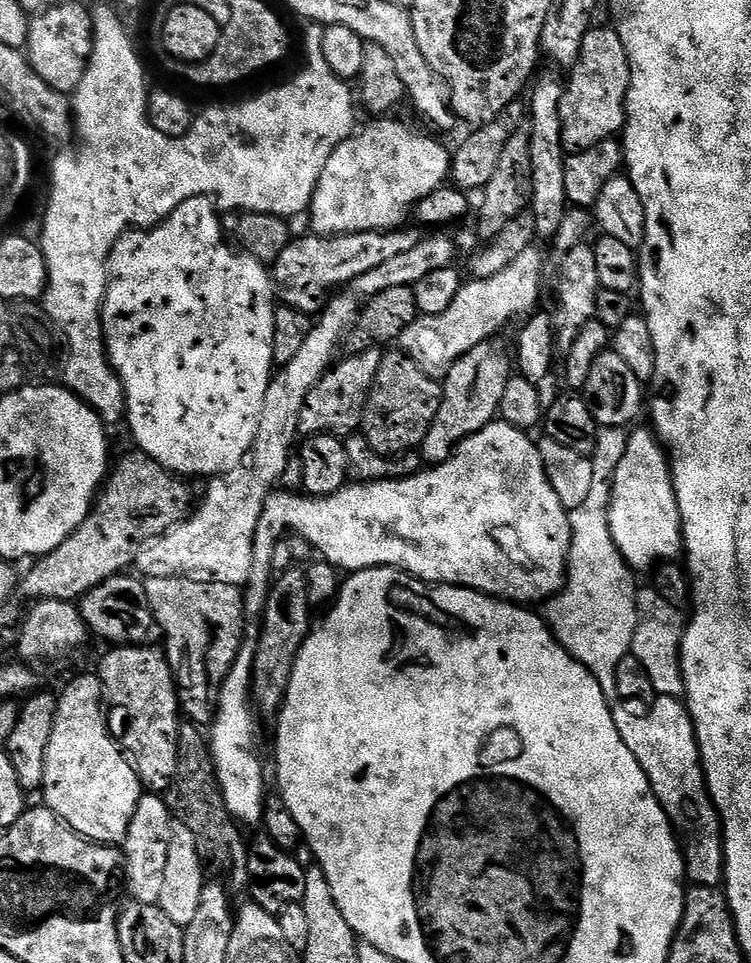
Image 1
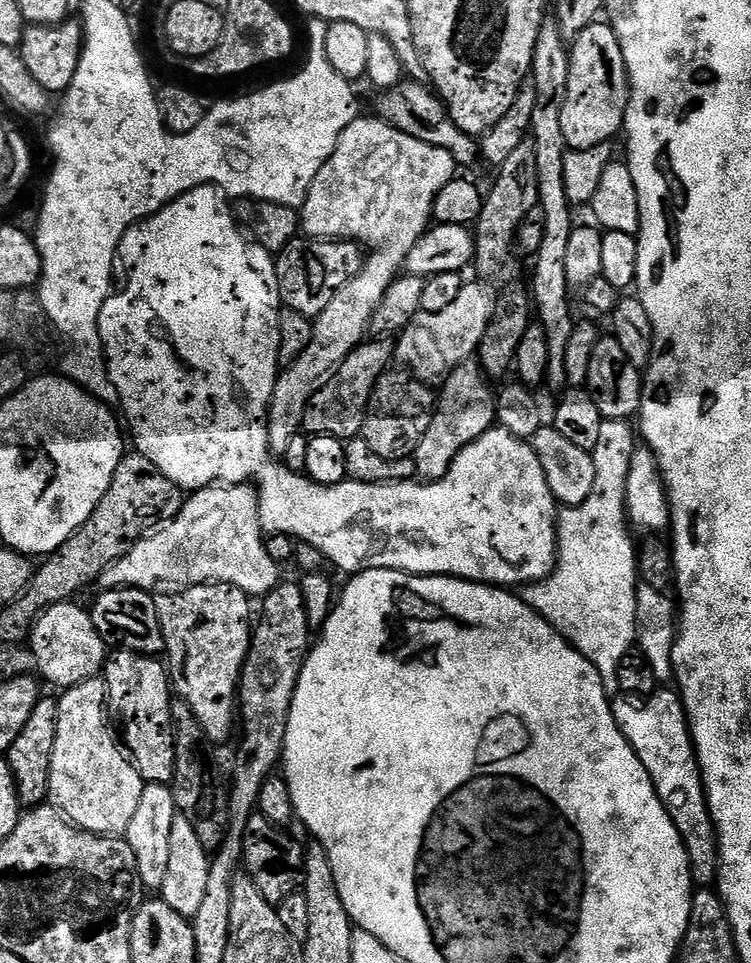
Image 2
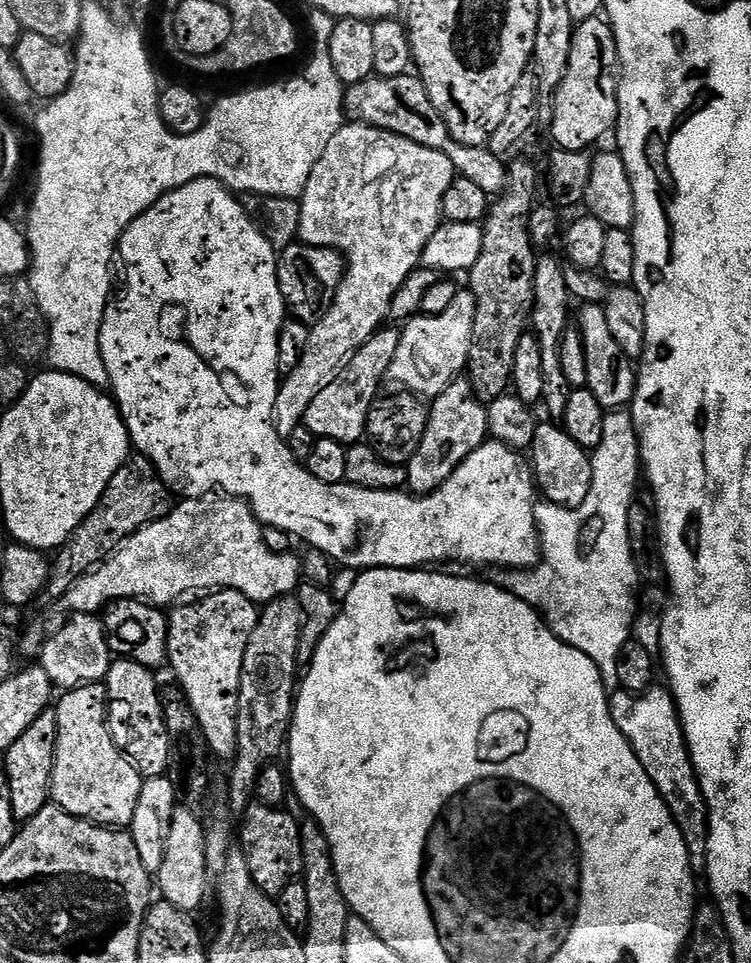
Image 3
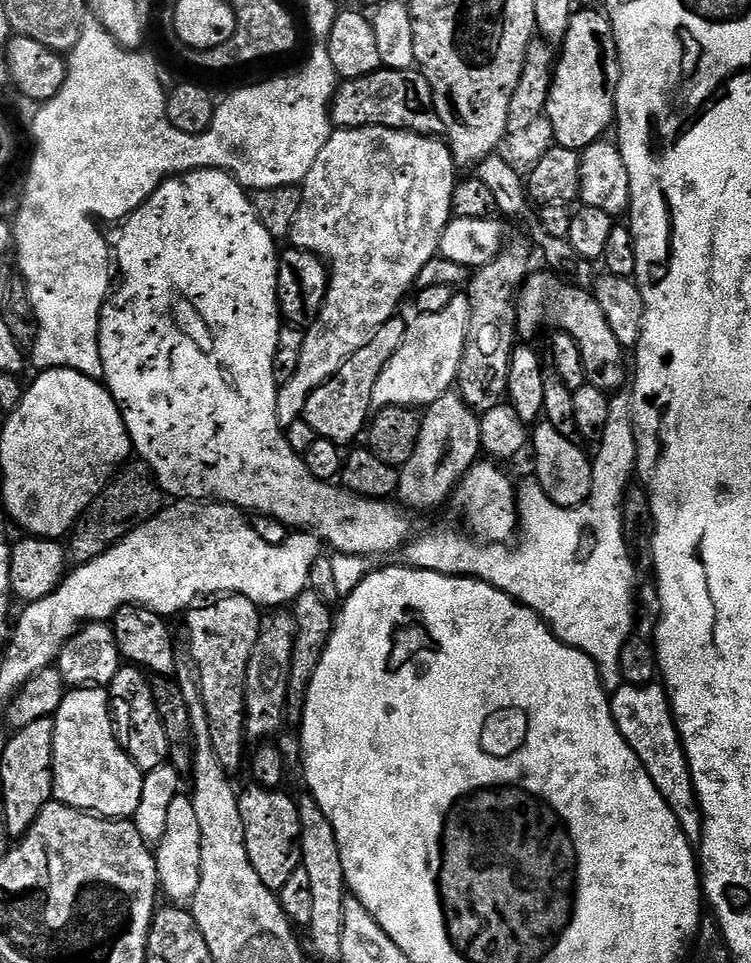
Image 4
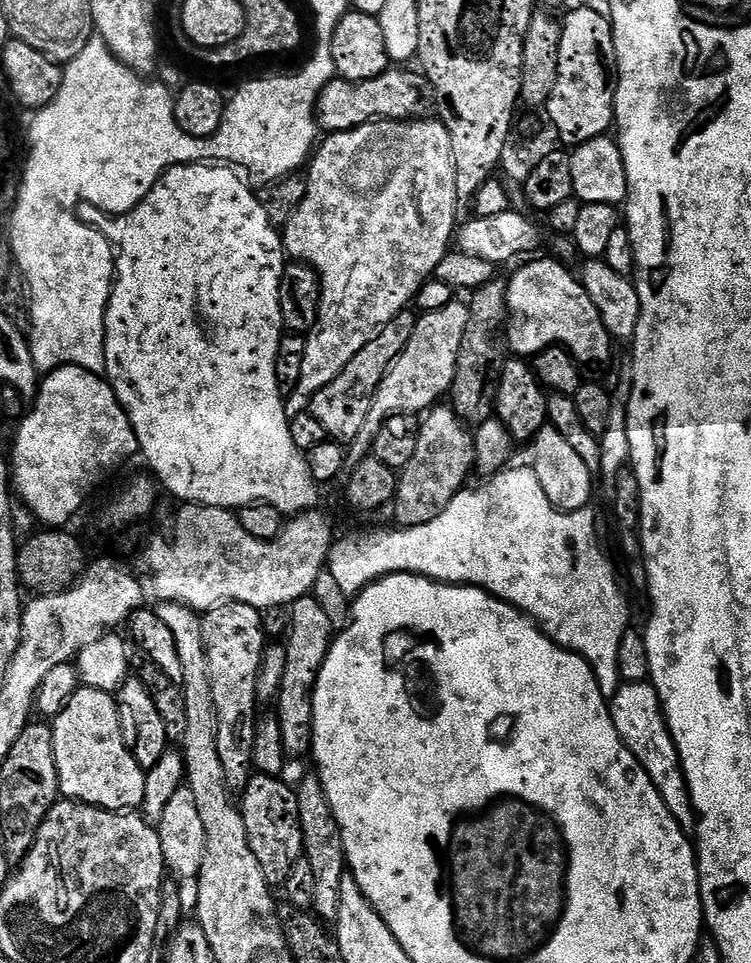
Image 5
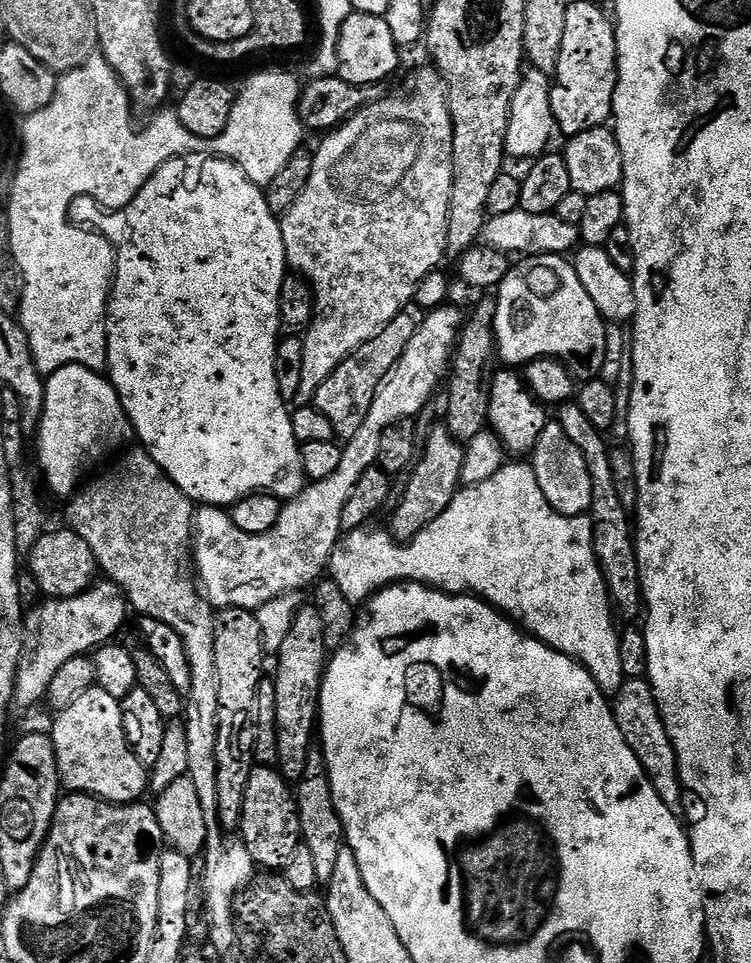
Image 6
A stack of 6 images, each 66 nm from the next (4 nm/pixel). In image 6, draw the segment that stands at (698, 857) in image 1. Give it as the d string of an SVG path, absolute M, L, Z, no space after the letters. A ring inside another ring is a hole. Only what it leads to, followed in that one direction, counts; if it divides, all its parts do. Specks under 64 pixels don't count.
M625 679L614 697L614 711L618 726L622 730L622 738L626 738L630 750L634 750L638 762L642 762L642 770L646 770L654 790L658 790L658 798L662 798L662 802L666 802L666 806L670 806L670 810L675 816L683 817L686 792L682 787L676 751L666 734L666 726L662 722L660 711L656 705L656 695L647 679Z

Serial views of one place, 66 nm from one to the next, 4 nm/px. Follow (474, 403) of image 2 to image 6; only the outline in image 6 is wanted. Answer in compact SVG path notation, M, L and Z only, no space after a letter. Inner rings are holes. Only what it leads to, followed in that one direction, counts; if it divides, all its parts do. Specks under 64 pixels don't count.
M439 426L428 437L423 437L422 451L407 477L408 485L404 488L404 494L395 501L396 509L392 512L392 525L390 531L395 540L407 542L413 540L446 506L450 506L452 499L456 497L462 485L462 464L464 458L464 445L457 442L448 433L447 427Z

